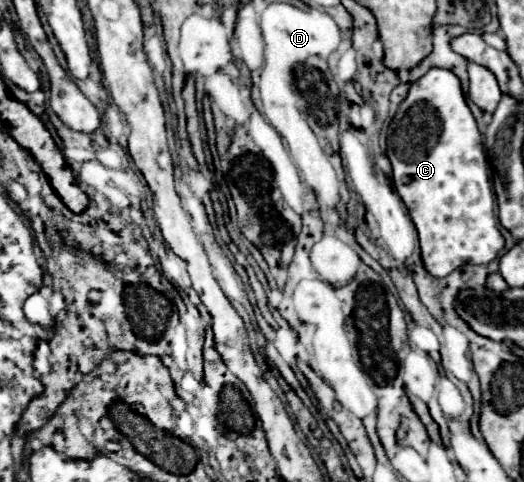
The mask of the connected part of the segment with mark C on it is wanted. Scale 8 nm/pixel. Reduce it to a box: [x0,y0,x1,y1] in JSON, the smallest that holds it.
[387,69,503,277]

